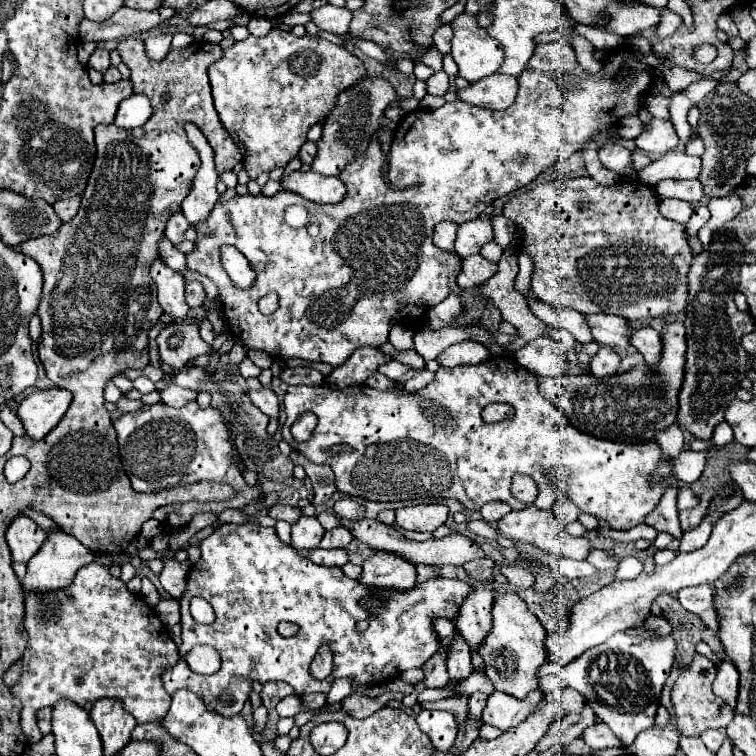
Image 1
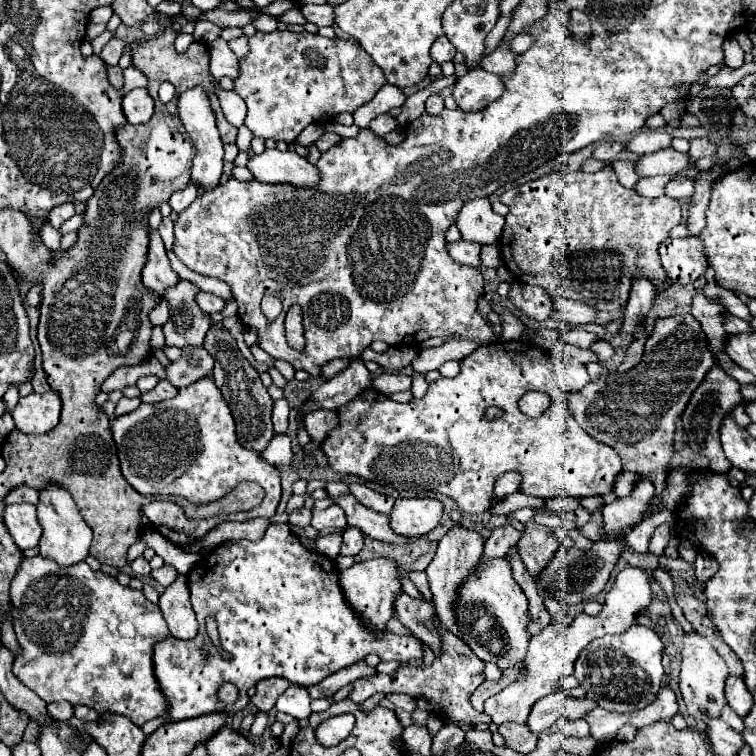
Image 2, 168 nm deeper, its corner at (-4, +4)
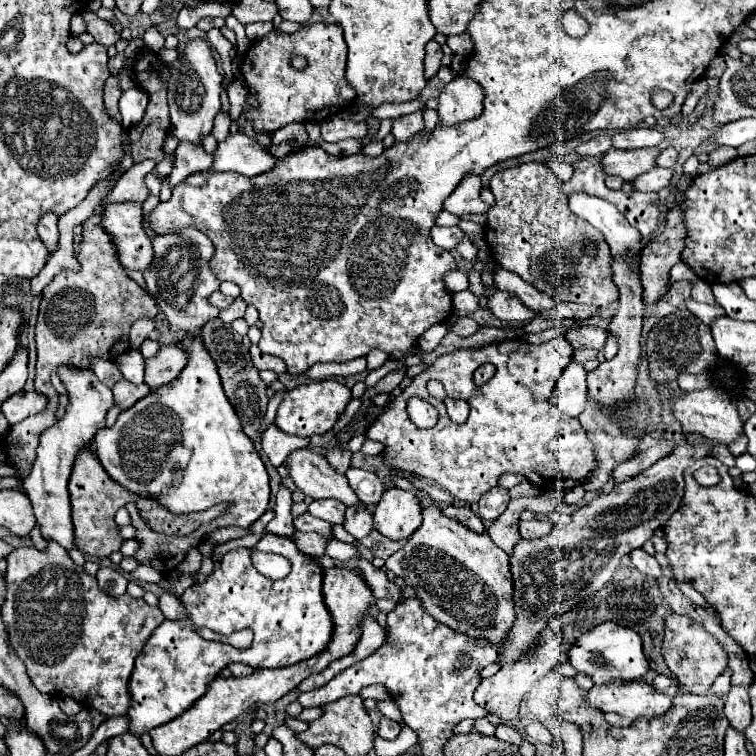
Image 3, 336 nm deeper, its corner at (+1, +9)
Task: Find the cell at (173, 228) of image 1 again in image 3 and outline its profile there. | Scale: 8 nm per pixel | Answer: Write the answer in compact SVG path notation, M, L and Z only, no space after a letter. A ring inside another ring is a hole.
M181 140L177 150L175 150L175 160L173 160L173 172L169 174L171 188L175 184L181 184L183 178L187 178L193 172L209 170L211 168L211 156L197 144L191 144L187 140Z

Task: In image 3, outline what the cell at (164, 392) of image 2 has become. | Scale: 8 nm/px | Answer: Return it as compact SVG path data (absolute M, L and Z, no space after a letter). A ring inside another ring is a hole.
M119 380L113 386L115 406L119 406L121 410L129 410L137 400L145 398L149 392L151 392L151 388L147 384L131 384L127 380Z

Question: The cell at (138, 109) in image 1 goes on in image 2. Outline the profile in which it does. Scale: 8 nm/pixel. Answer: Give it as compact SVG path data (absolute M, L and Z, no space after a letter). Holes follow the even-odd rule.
M132 89L130 93L124 95L122 109L124 109L128 123L140 125L140 123L150 121L152 111L154 111L154 101L152 101L148 89Z

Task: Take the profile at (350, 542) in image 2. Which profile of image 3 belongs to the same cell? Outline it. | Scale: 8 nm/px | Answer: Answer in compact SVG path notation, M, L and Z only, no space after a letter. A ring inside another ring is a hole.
M359 504L359 506L351 506L345 512L345 530L355 538L361 540L365 538L371 528L373 528L373 512L369 504Z

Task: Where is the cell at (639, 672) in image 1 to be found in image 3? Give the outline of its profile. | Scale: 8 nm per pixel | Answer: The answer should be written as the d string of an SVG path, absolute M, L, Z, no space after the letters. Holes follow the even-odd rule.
M603 622L599 628L595 626L591 632L583 634L569 650L569 660L577 672L585 672L593 676L595 684L605 684L613 678L621 680L639 680L647 674L649 662L643 654L641 638L635 630L627 626L619 626L615 622Z

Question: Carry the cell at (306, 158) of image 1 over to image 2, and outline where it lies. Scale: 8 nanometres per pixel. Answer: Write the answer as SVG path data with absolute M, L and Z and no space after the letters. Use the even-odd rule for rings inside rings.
M326 131L314 145L318 147L320 153L324 153L324 151L328 151L330 147L334 147L338 141L340 141L340 135L336 135L336 133L328 133L328 131Z

